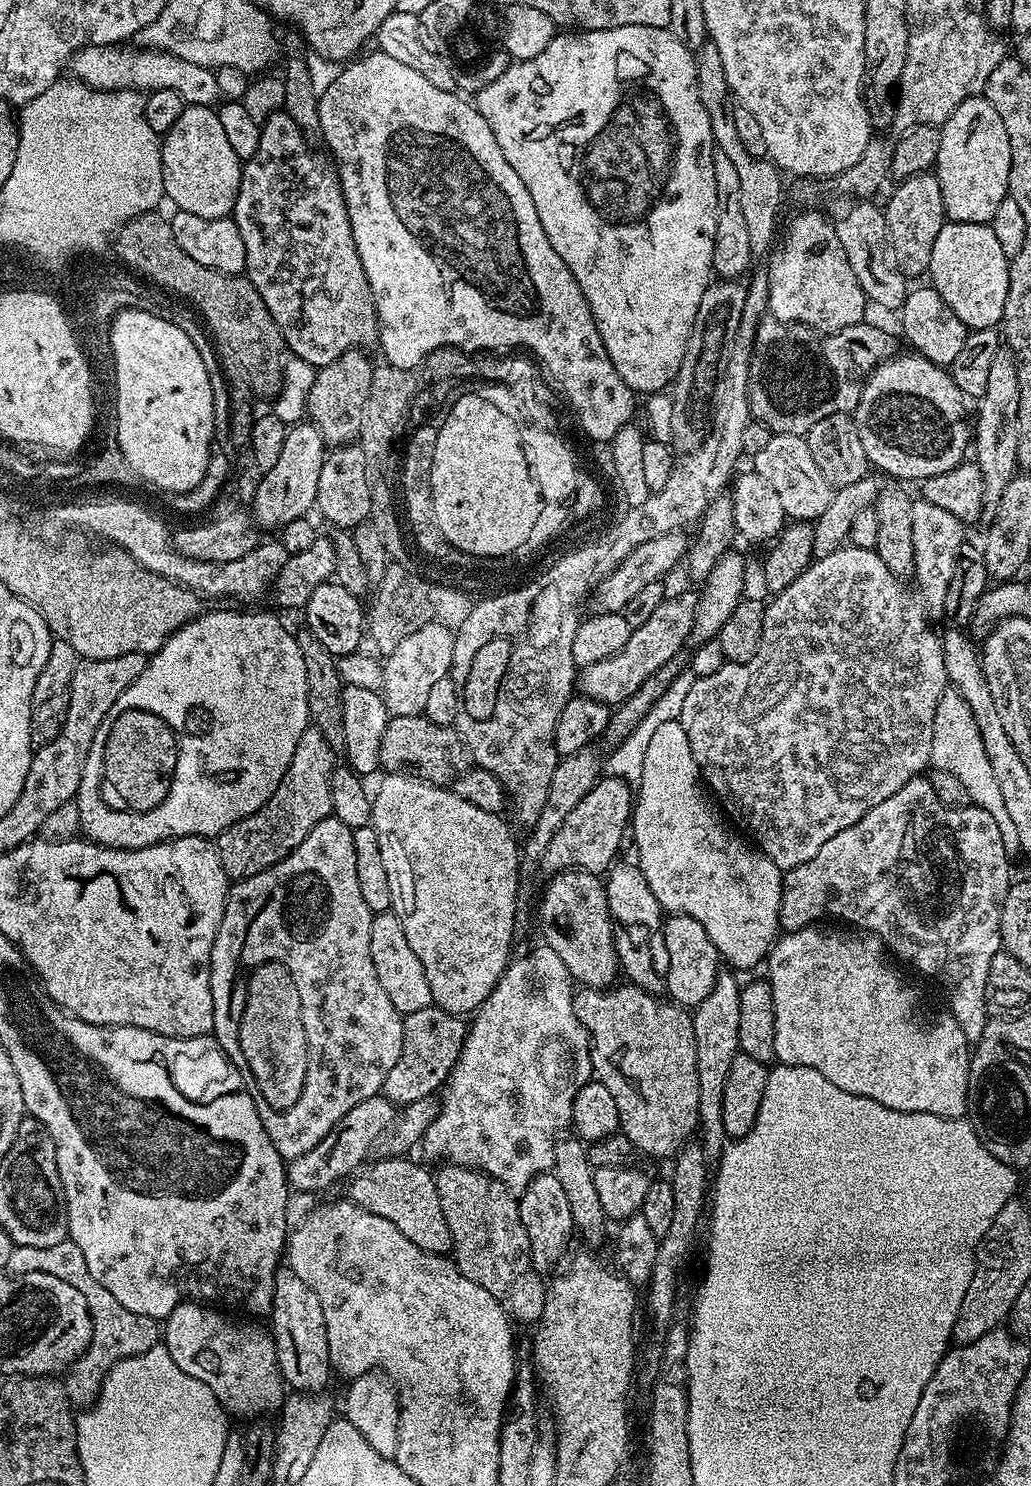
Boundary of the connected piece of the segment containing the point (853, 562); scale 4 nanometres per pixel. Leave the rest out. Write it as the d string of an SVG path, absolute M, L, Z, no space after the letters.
M842 546L830 554L813 559L808 568L785 589L775 593L771 597L772 604L770 600L765 607L762 642L754 658L744 664L725 662L718 674L696 678L682 703L680 725L682 730L686 730L686 738L690 738L692 757L700 767L703 783L710 789L727 819L759 851L771 858L774 866L782 870L802 866L802 862L810 862L810 858L814 858L814 854L818 854L818 850L822 850L822 845L830 842L834 834L846 830L846 826L854 826L854 822L874 810L878 802L886 802L890 794L898 794L898 790L902 790L906 782L921 775L929 767L938 702L949 687L944 649L941 641L932 637L926 621L900 620L900 595L904 592L900 584L903 584L901 577L895 576L890 566L882 562L875 548Z

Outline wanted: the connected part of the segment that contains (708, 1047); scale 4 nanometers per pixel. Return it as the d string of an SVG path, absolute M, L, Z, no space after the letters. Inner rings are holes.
M721 970L716 973L716 981L710 990L710 994L706 994L706 998L702 998L700 1004L695 1005L694 1011L691 1013L692 1025L694 1026L694 1058L698 1066L698 1110L700 1111L700 1122L698 1125L698 1143L704 1148L704 1157L708 1160L709 1165L715 1166L720 1163L720 1155L724 1153L724 1145L726 1137L724 1135L724 1127L722 1126L722 1093L726 1088L726 1074L730 1074L730 1062L734 1062L737 1052L740 1051L740 1043L738 1042L738 1002L740 1001L741 981L736 981L737 973L732 970Z

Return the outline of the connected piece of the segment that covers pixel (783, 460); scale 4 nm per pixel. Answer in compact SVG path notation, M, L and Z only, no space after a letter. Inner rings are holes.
M773 434L770 442L754 457L754 471L774 486L782 498L782 508L789 521L814 522L830 506L833 488L828 485L826 478L822 478L822 470L814 466L814 458L808 449L808 442L802 436L782 436ZM795 484L804 484L812 492L788 492Z

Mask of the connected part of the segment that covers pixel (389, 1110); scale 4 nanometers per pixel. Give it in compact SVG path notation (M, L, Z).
M383 1094L366 1098L366 1102L358 1102L358 1106L347 1112L333 1126L330 1134L326 1134L326 1138L314 1146L314 1150L306 1150L306 1154L287 1161L289 1189L293 1193L324 1192L339 1180L351 1177L369 1159L367 1156L379 1145L380 1137L395 1124L397 1115L397 1105L391 1104Z

